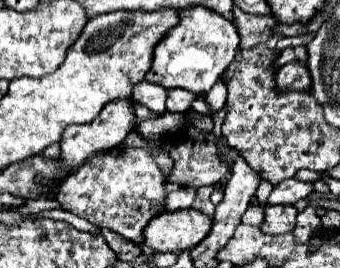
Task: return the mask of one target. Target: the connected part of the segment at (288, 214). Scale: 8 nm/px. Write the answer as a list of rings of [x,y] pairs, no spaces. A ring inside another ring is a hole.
[[[268,204],[264,208],[264,222],[262,222],[260,230],[266,234],[272,234],[272,236],[292,232],[296,226],[296,216],[298,216],[298,210],[294,206]]]

